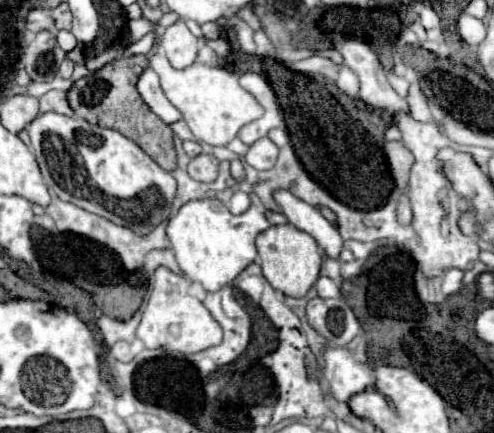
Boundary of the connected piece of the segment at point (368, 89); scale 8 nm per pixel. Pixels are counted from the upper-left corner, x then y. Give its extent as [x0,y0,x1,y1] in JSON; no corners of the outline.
[339,37,407,113]

